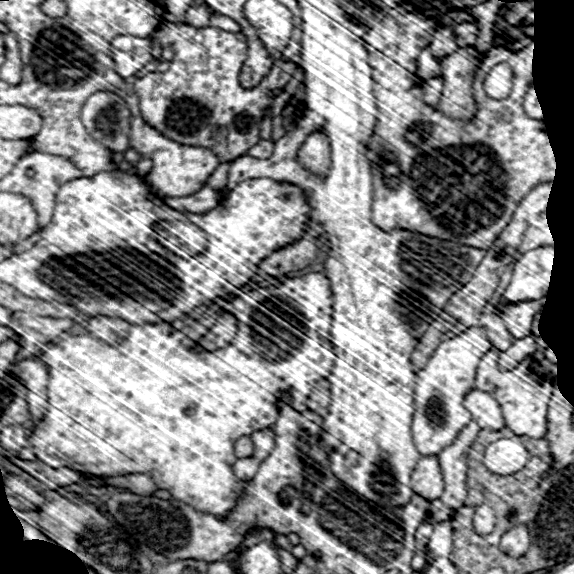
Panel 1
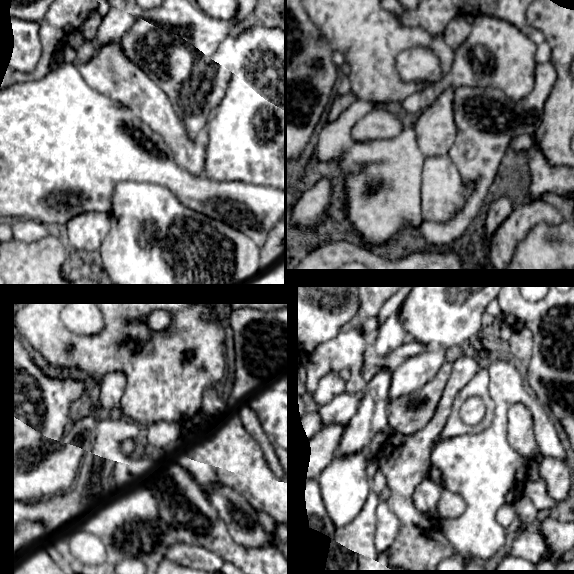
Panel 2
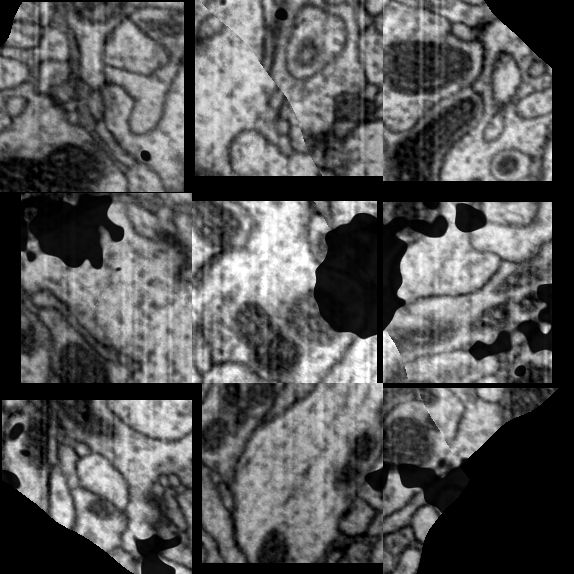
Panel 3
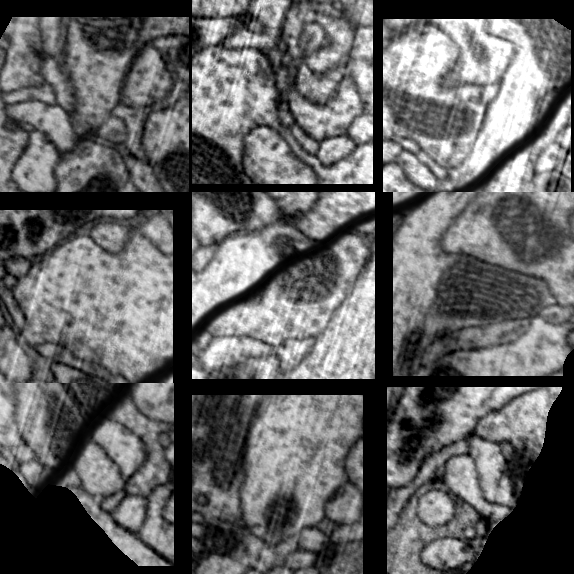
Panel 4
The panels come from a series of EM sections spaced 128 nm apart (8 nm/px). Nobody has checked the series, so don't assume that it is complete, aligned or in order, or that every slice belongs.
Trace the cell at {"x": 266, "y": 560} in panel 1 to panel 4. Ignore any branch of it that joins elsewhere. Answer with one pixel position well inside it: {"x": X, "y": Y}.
{"x": 124, "y": 447}

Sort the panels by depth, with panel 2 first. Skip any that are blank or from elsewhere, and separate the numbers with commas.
2, 3, 4, 1

